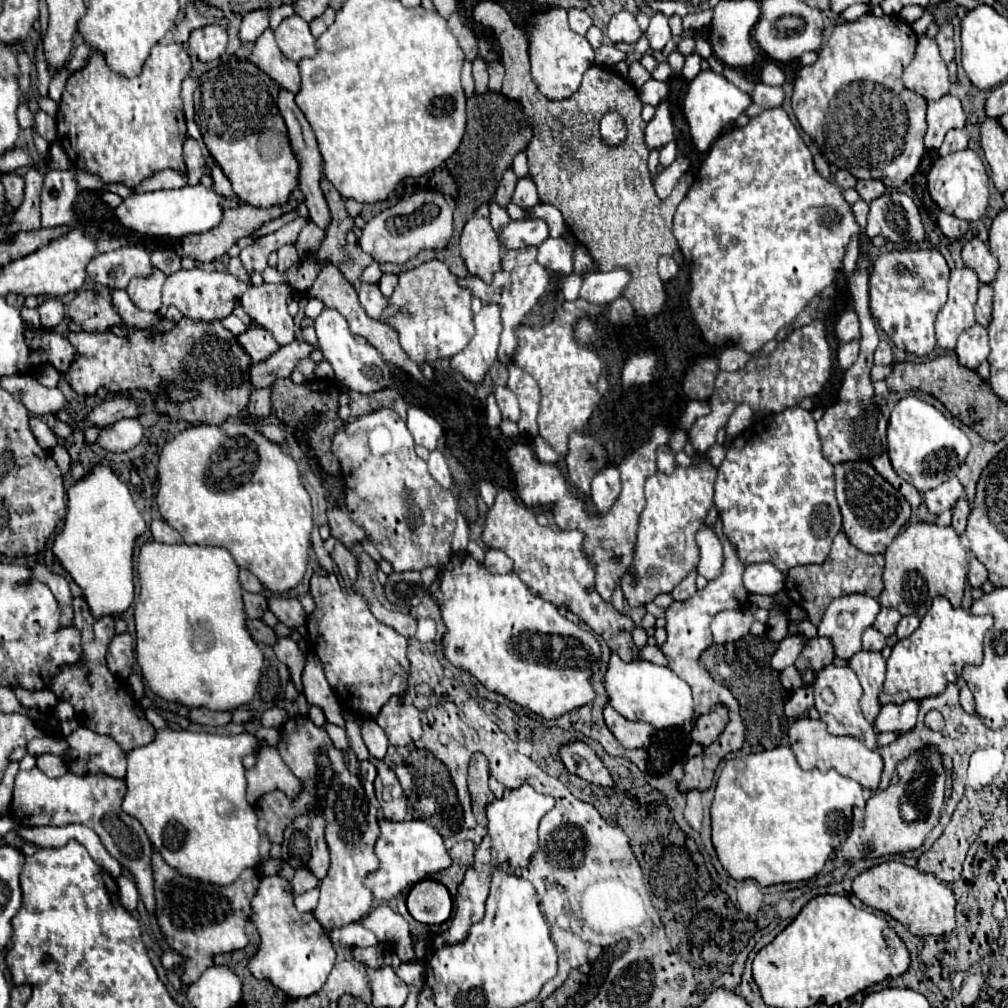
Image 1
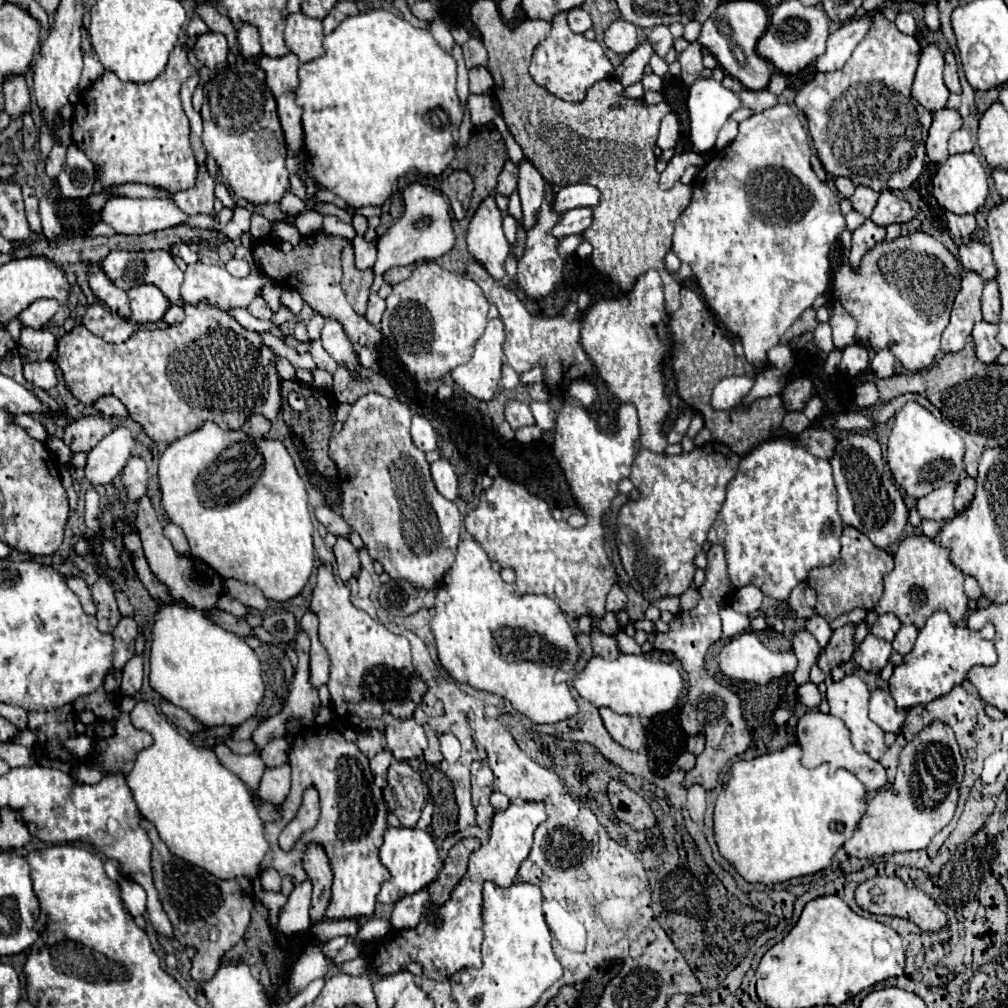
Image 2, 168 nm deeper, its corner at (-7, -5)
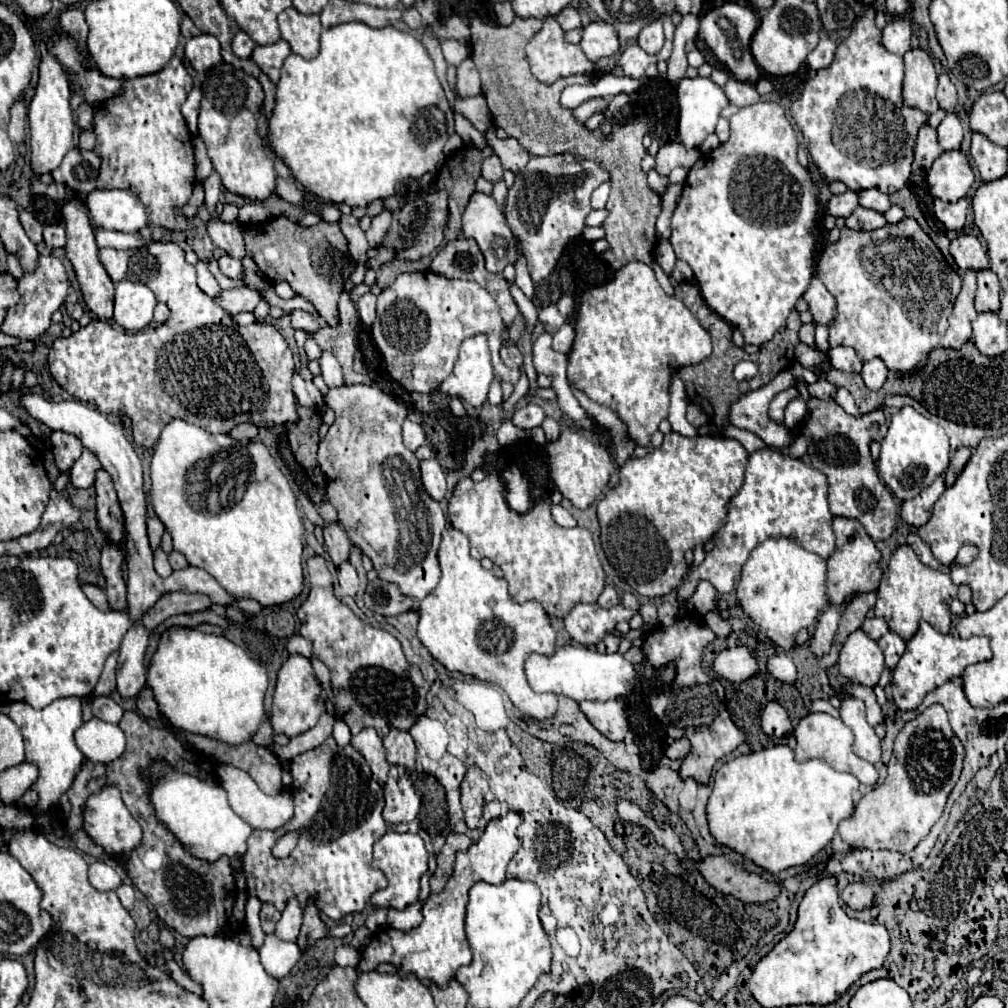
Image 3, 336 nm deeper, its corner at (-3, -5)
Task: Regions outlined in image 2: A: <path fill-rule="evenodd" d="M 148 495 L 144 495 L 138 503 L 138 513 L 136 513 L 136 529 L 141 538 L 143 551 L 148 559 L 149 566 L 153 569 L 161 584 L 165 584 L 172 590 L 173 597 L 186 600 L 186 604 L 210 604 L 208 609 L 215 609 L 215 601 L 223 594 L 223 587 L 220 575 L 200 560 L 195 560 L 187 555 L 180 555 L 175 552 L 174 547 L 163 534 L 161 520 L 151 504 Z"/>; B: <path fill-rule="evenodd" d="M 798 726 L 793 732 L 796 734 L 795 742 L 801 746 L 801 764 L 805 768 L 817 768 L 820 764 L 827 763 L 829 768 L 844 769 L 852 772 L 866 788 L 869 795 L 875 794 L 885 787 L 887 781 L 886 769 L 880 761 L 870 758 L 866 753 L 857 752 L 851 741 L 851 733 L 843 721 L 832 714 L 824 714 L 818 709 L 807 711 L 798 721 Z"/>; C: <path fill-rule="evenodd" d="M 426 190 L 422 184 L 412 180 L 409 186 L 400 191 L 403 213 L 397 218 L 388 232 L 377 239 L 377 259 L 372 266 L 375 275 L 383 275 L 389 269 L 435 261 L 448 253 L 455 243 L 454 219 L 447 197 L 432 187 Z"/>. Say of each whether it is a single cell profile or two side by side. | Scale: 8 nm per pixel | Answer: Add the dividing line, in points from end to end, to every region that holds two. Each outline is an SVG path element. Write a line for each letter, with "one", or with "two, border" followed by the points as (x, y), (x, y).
A: one
B: one
C: one

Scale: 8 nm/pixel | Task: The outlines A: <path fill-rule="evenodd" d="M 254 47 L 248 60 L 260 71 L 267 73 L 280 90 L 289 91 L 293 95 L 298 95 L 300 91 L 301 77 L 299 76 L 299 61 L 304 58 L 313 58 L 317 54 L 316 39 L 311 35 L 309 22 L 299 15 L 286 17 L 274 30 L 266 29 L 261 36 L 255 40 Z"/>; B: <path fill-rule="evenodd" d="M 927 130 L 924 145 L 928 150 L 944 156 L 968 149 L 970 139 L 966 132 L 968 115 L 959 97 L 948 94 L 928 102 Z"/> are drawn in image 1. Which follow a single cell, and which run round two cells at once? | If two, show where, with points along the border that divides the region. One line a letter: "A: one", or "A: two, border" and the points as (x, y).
A: two, border (273, 30), (272, 33), (278, 48), (297, 64)
B: two, border (964, 129), (954, 128), (950, 130), (944, 136), (940, 147), (935, 151)

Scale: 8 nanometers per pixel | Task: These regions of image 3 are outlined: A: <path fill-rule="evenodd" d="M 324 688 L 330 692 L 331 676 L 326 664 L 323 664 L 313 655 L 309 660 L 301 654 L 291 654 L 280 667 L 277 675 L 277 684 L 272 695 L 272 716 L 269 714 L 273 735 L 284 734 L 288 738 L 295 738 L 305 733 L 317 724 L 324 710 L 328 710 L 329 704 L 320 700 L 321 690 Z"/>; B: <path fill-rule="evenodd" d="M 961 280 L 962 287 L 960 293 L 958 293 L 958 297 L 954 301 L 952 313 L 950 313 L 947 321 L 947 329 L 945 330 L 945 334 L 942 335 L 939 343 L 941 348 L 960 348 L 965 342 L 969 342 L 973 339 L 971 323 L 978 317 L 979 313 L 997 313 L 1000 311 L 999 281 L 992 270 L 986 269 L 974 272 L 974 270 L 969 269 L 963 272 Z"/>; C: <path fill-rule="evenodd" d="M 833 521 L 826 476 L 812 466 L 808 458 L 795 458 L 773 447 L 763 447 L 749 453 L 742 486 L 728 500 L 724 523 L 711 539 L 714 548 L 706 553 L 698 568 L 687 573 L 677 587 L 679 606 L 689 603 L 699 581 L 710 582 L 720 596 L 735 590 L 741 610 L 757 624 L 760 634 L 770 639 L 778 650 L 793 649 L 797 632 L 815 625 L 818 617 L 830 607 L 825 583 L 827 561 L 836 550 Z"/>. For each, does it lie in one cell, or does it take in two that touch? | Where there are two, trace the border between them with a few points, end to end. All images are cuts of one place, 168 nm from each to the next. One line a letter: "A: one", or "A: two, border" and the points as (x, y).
A: two, border (310, 659), (313, 673), (323, 687)
B: two, border (976, 272), (974, 309), (978, 313)
C: two, border (827, 560), (792, 539), (770, 537), (749, 554), (735, 589)

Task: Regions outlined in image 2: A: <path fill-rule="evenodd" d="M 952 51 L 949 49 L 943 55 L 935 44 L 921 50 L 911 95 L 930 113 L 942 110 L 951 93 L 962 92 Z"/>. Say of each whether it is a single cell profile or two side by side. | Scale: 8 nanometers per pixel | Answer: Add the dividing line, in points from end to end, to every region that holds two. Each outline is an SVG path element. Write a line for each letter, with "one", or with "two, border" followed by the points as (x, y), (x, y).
A: two, border (945, 55), (942, 79), (943, 84), (951, 92)

